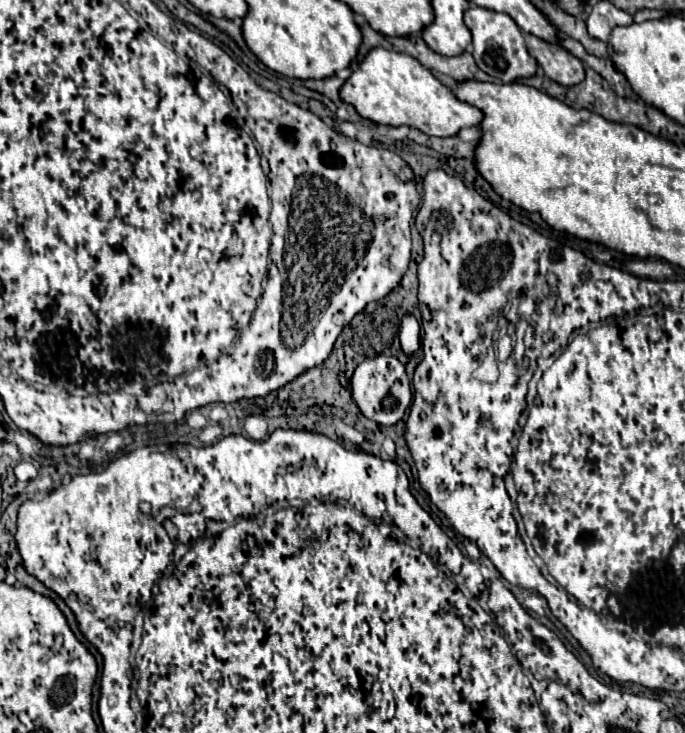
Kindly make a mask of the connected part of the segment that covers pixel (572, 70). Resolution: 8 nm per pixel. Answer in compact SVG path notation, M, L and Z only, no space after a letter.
M526 34L526 48L532 58L536 58L538 66L542 66L544 74L558 82L560 86L576 86L584 80L584 66L582 60L572 56L560 44L546 42L532 34Z

